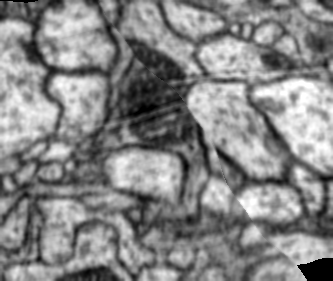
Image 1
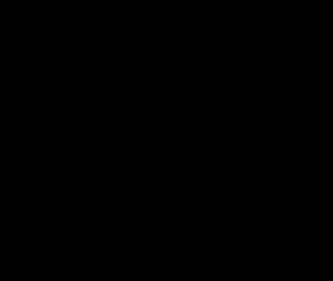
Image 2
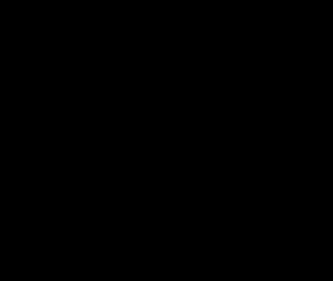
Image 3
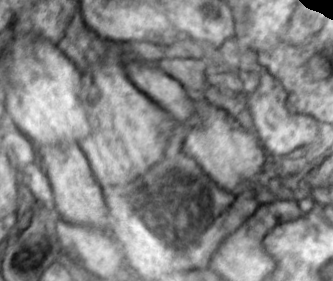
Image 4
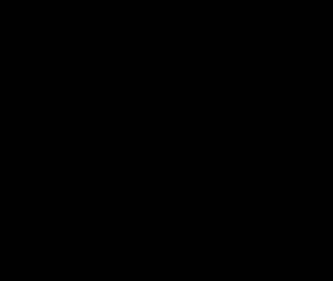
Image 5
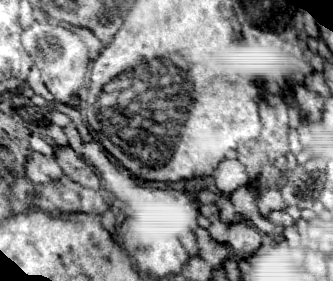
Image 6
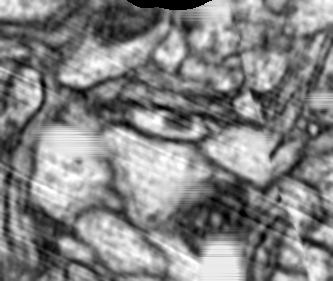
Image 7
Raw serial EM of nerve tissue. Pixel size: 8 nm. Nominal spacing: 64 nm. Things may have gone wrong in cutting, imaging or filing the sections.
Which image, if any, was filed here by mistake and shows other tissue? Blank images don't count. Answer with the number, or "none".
6

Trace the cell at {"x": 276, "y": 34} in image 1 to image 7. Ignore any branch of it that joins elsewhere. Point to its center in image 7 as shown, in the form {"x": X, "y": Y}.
{"x": 72, "y": 249}

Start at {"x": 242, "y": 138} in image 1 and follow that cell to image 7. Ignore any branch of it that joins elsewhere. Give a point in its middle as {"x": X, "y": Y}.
{"x": 153, "y": 174}

